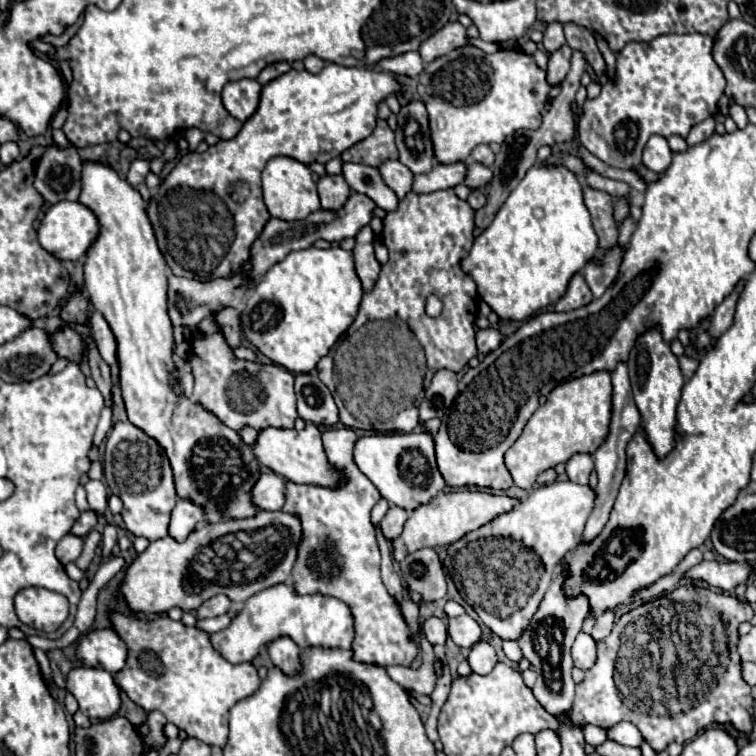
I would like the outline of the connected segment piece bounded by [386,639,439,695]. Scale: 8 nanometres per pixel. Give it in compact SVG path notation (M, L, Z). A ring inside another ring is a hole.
M427 639L420 642L420 648L423 663L419 669L406 666L390 666L386 667L386 670L389 671L389 675L393 677L395 682L405 689L413 689L419 695L431 695L431 691L435 689L437 679L439 679L437 673L435 673L435 667L433 667L435 653L433 653L433 647L429 645Z

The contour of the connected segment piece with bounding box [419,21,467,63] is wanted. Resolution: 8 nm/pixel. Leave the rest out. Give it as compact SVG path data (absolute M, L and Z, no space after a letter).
M459 21L447 23L441 31L433 33L429 39L425 39L425 43L421 43L419 47L419 55L423 61L433 61L439 55L447 55L449 51L463 47L467 43L467 31Z

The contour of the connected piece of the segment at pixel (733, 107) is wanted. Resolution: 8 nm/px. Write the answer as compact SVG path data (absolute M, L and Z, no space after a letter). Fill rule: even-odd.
M731 99L731 103L729 103L729 113L731 113L733 121L737 123L737 127L745 127L745 125L747 125L747 115L745 115L743 107L737 105L737 103L733 103L733 99Z

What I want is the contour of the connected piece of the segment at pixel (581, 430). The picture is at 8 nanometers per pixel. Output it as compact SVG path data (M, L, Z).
M597 371L557 385L543 407L539 407L527 421L523 435L505 453L505 465L517 487L531 489L539 473L565 463L575 453L595 453L609 435L611 419L611 375Z

